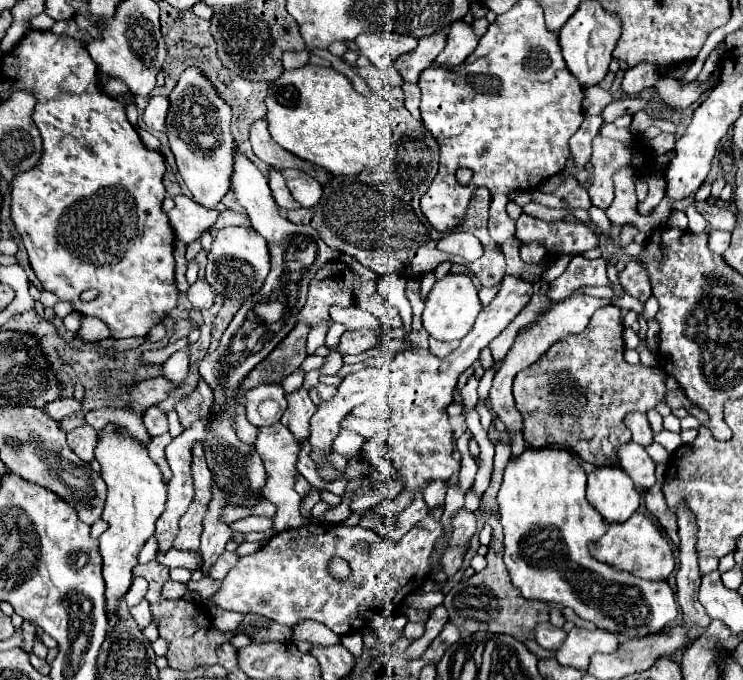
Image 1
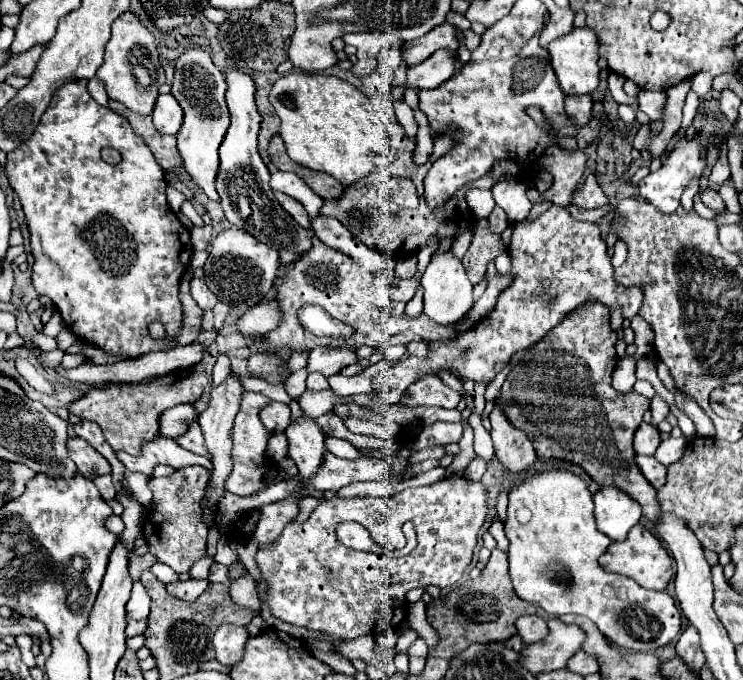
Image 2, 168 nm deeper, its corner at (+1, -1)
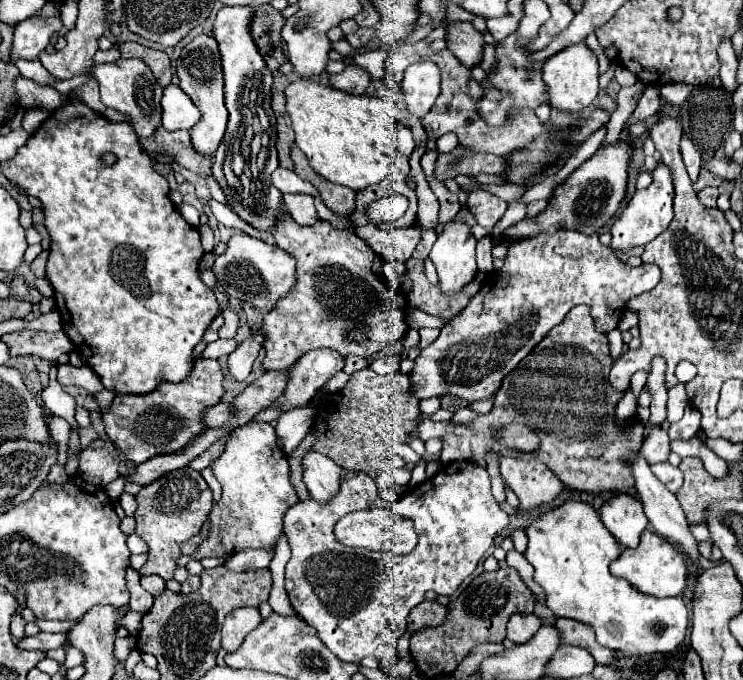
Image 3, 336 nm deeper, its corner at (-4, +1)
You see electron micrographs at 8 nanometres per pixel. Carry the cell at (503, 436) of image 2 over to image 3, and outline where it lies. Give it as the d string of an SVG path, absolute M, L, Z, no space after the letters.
M506 457L500 461L500 475L520 499L520 511L532 513L544 503L554 501L564 485L542 461L522 461Z

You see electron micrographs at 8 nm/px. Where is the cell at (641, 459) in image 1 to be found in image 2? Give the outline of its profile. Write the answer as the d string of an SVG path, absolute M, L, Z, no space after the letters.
M637 455L635 461L637 461L641 473L645 475L645 479L647 479L655 489L659 489L659 487L665 483L667 467L661 465L655 457L643 457L643 455Z

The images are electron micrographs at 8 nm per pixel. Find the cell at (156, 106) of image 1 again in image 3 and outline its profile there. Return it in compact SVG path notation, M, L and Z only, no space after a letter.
M168 85L162 93L162 127L168 131L192 129L200 121L200 111L192 99L176 85Z

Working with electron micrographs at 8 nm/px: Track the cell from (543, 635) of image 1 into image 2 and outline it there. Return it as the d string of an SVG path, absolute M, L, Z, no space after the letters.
M523 615L517 619L515 625L517 625L517 631L519 631L523 643L527 643L527 645L545 639L547 631L549 631L547 621L539 615Z

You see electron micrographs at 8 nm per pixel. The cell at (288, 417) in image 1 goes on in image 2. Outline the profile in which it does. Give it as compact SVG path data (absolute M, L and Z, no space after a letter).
M301 415L299 419L291 421L283 433L289 443L287 457L295 461L295 465L299 467L299 475L303 479L309 479L311 475L315 475L325 451L325 435L321 431L321 425L313 417Z

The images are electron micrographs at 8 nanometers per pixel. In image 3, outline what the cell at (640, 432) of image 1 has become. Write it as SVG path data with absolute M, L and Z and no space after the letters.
M652 427L640 447L640 453L646 457L646 461L650 465L654 463L662 463L662 461L668 461L668 455L670 455L670 439L668 439L668 433L660 427Z

